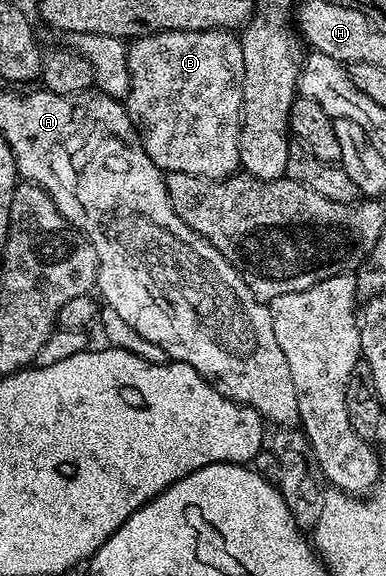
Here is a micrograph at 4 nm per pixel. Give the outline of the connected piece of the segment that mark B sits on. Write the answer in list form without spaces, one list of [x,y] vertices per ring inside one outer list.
[[[159,31],[157,35],[144,35],[140,39],[131,40],[128,49],[128,68],[130,69],[130,89],[126,96],[128,116],[140,143],[146,149],[150,161],[158,165],[161,171],[167,173],[190,173],[199,179],[216,179],[216,91],[239,92],[244,81],[244,62],[242,61],[242,45],[239,38],[231,31]]]

